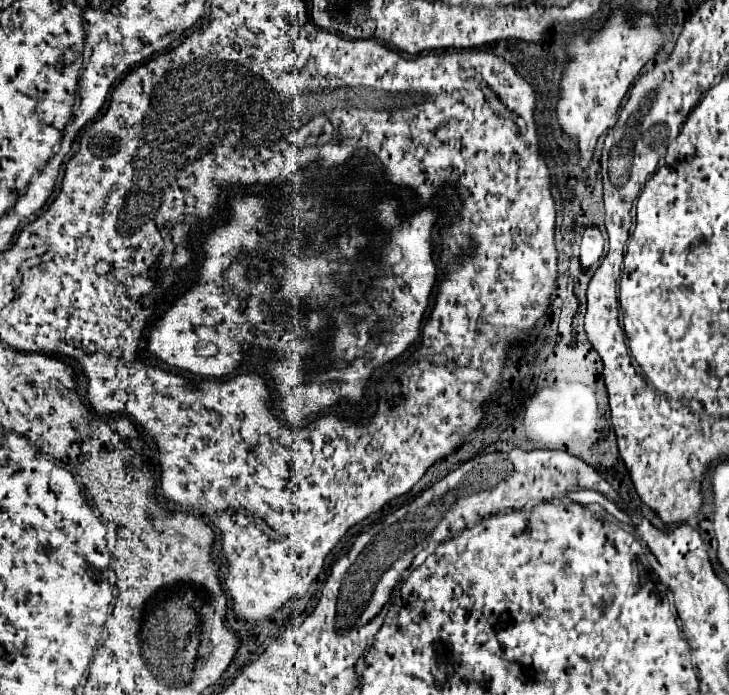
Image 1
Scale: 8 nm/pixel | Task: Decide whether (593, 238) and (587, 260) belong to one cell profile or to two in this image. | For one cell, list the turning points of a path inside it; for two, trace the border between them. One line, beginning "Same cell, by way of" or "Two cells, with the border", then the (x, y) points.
Same cell, by way of (595, 249)

